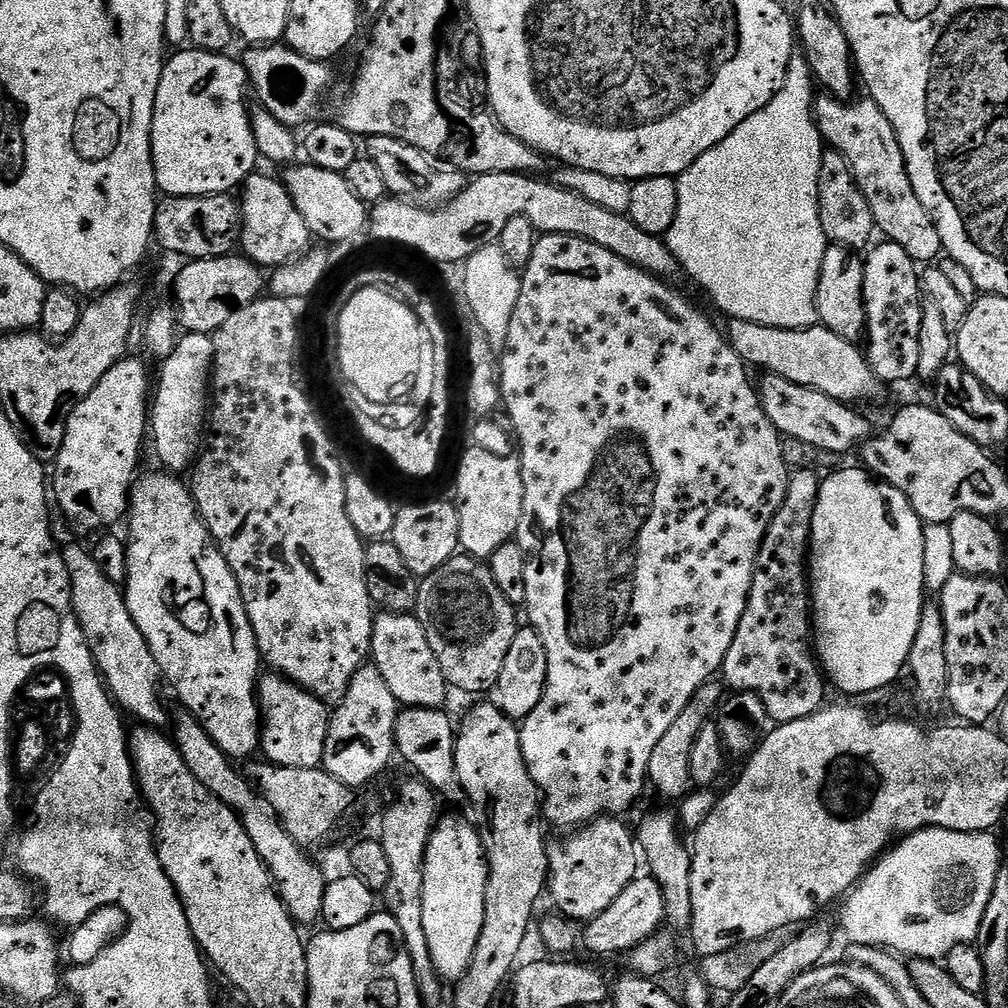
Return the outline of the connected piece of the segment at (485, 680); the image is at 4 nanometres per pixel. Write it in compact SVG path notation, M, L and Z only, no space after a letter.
M457 554L442 566L438 566L438 570L423 577L418 584L418 608L430 624L432 619L431 627L436 627L448 643L442 648L439 657L445 672L448 673L449 681L455 687L457 684L460 688L488 688L499 681L506 654L510 654L510 642L514 642L518 631L517 609L508 601L506 594L498 586L491 567L483 559Z

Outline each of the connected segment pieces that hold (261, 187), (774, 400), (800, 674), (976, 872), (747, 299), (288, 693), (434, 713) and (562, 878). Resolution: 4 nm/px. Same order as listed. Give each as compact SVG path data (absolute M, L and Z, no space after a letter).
M253 174L242 185L242 211L244 227L242 229L242 252L247 259L257 265L287 264L299 257L308 248L308 223L298 210L295 200L279 179L272 176Z
M764 374L761 380L758 380L758 391L760 394L760 404L766 410L770 422L778 431L781 437L789 441L801 440L804 444L809 444L812 448L821 448L824 452L848 452L852 447L863 445L864 441L873 435L874 427L860 412L855 412L851 403L830 398L830 394L819 392L806 386L798 386L781 376Z
M808 468L795 469L789 475L786 498L764 535L748 605L736 631L739 687L763 696L777 725L813 716L826 704L826 676L814 647L814 624L810 619L810 545L820 481L821 477Z
M922 828L919 832L905 835L891 851L879 857L878 863L868 869L864 879L848 893L843 901L845 904L840 912L840 924L844 927L845 934L856 944L869 944L872 948L893 948L896 952L905 952L908 958L932 961L939 961L945 955L946 950L953 948L955 944L973 943L972 920L983 921L985 919L987 904L991 900L991 895L994 894L995 879L998 878L1002 865L1000 844L994 837L992 832L955 832L949 828Z
M793 55L784 85L774 94L774 98L762 110L758 110L746 122L742 122L731 132L725 140L718 142L702 158L698 158L685 172L678 177L678 214L674 218L674 226L666 234L668 249L677 261L685 268L694 279L716 299L716 304L724 312L729 312L729 317L738 320L749 320L755 324L764 324L767 328L777 326L791 326L794 328L811 328L816 316L816 297L814 295L814 273L822 270L824 249L830 241L824 234L822 218L820 217L820 195L818 182L820 181L820 167L826 151L825 141L820 135L820 128L816 125L814 111L814 77L812 68L803 55Z
M284 674L261 675L258 703L262 711L262 752L281 768L318 768L323 765L330 712L325 701Z
M443 707L422 708L420 720L412 714L401 711L397 717L396 747L399 755L405 756L420 771L419 779L435 790L441 797L452 796L461 791L460 777L456 771L456 738L457 725L452 725L450 717L444 713Z
M601 818L579 830L573 831L572 836L560 849L553 851L548 857L550 869L550 896L557 900L569 919L576 922L586 920L592 922L603 914L615 899L619 898L624 890L630 886L633 879L641 871L642 860L638 852L638 844L634 839L634 832L623 824L620 818Z

